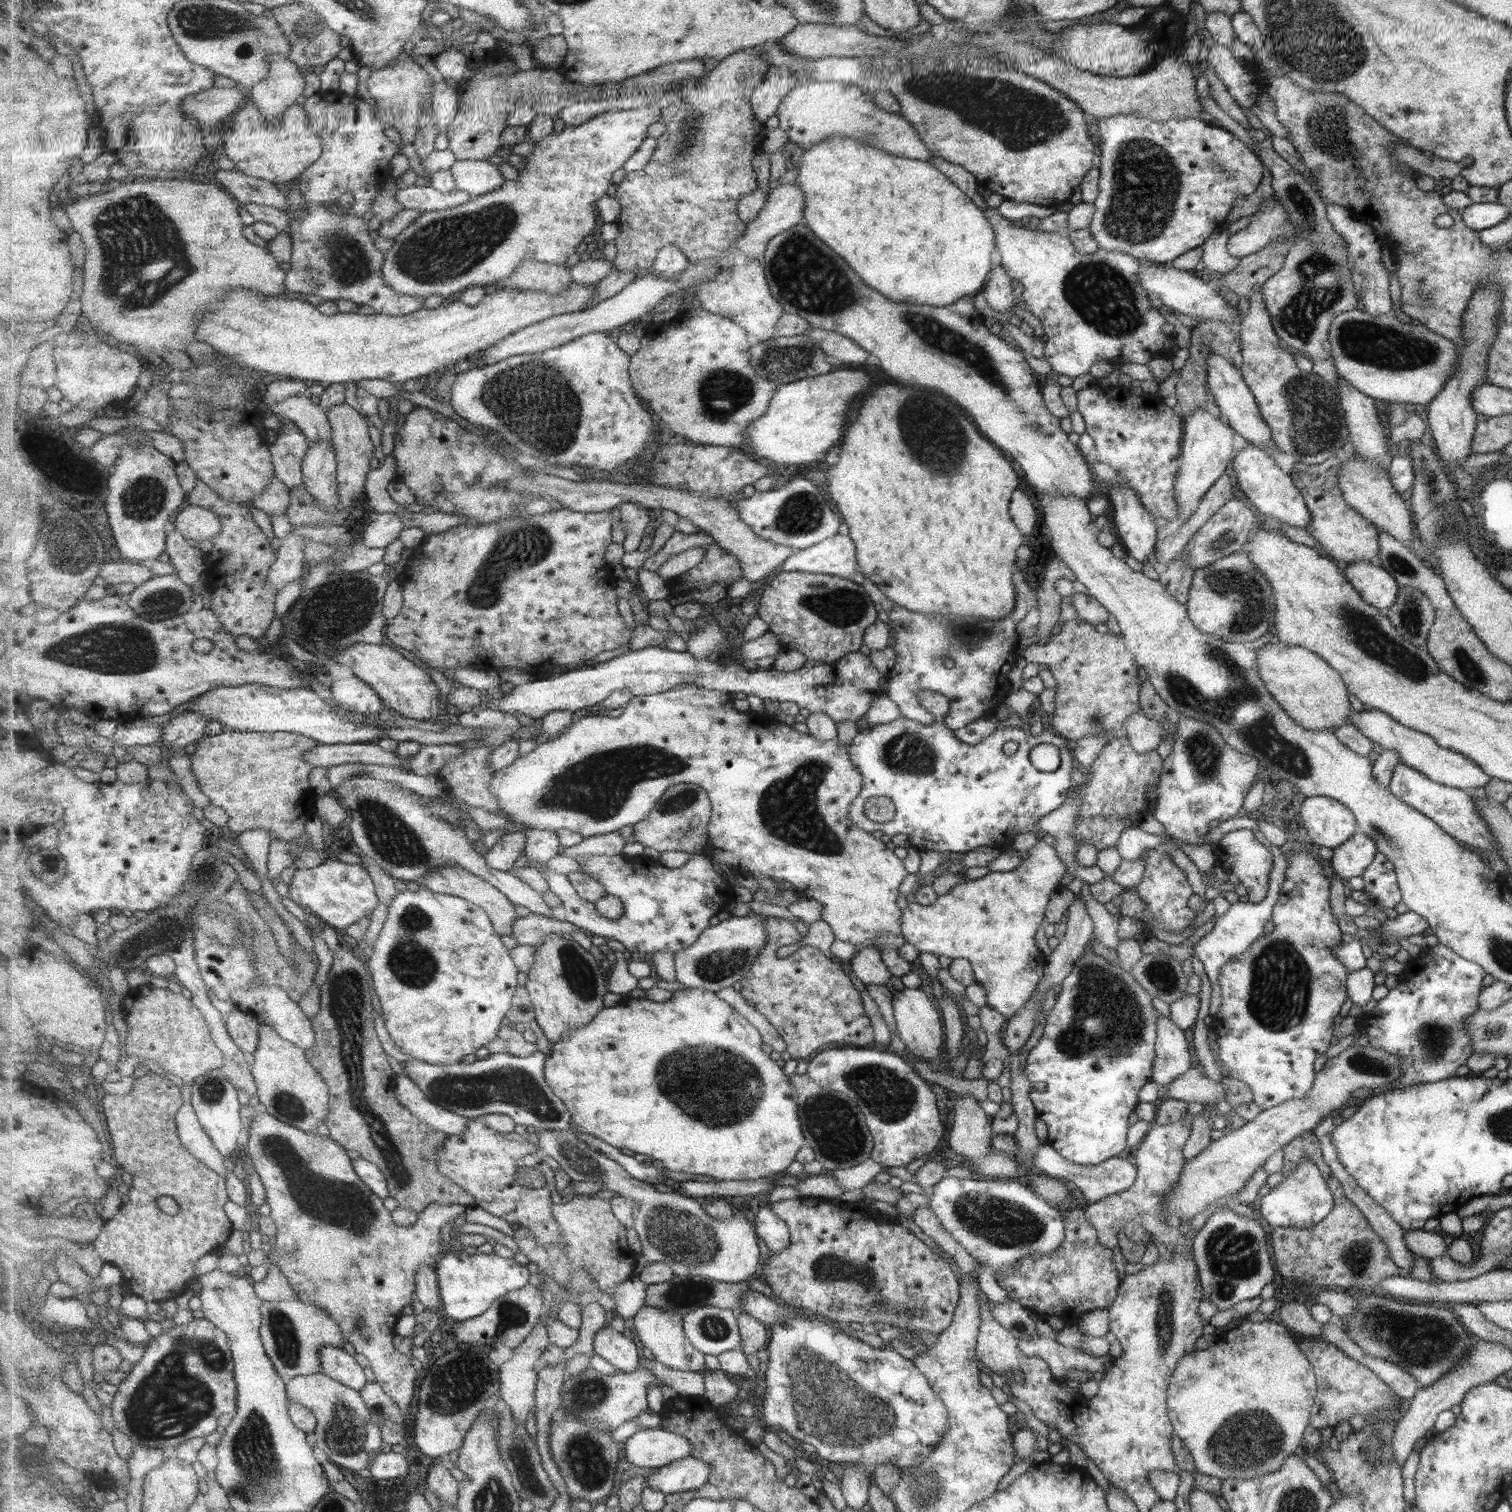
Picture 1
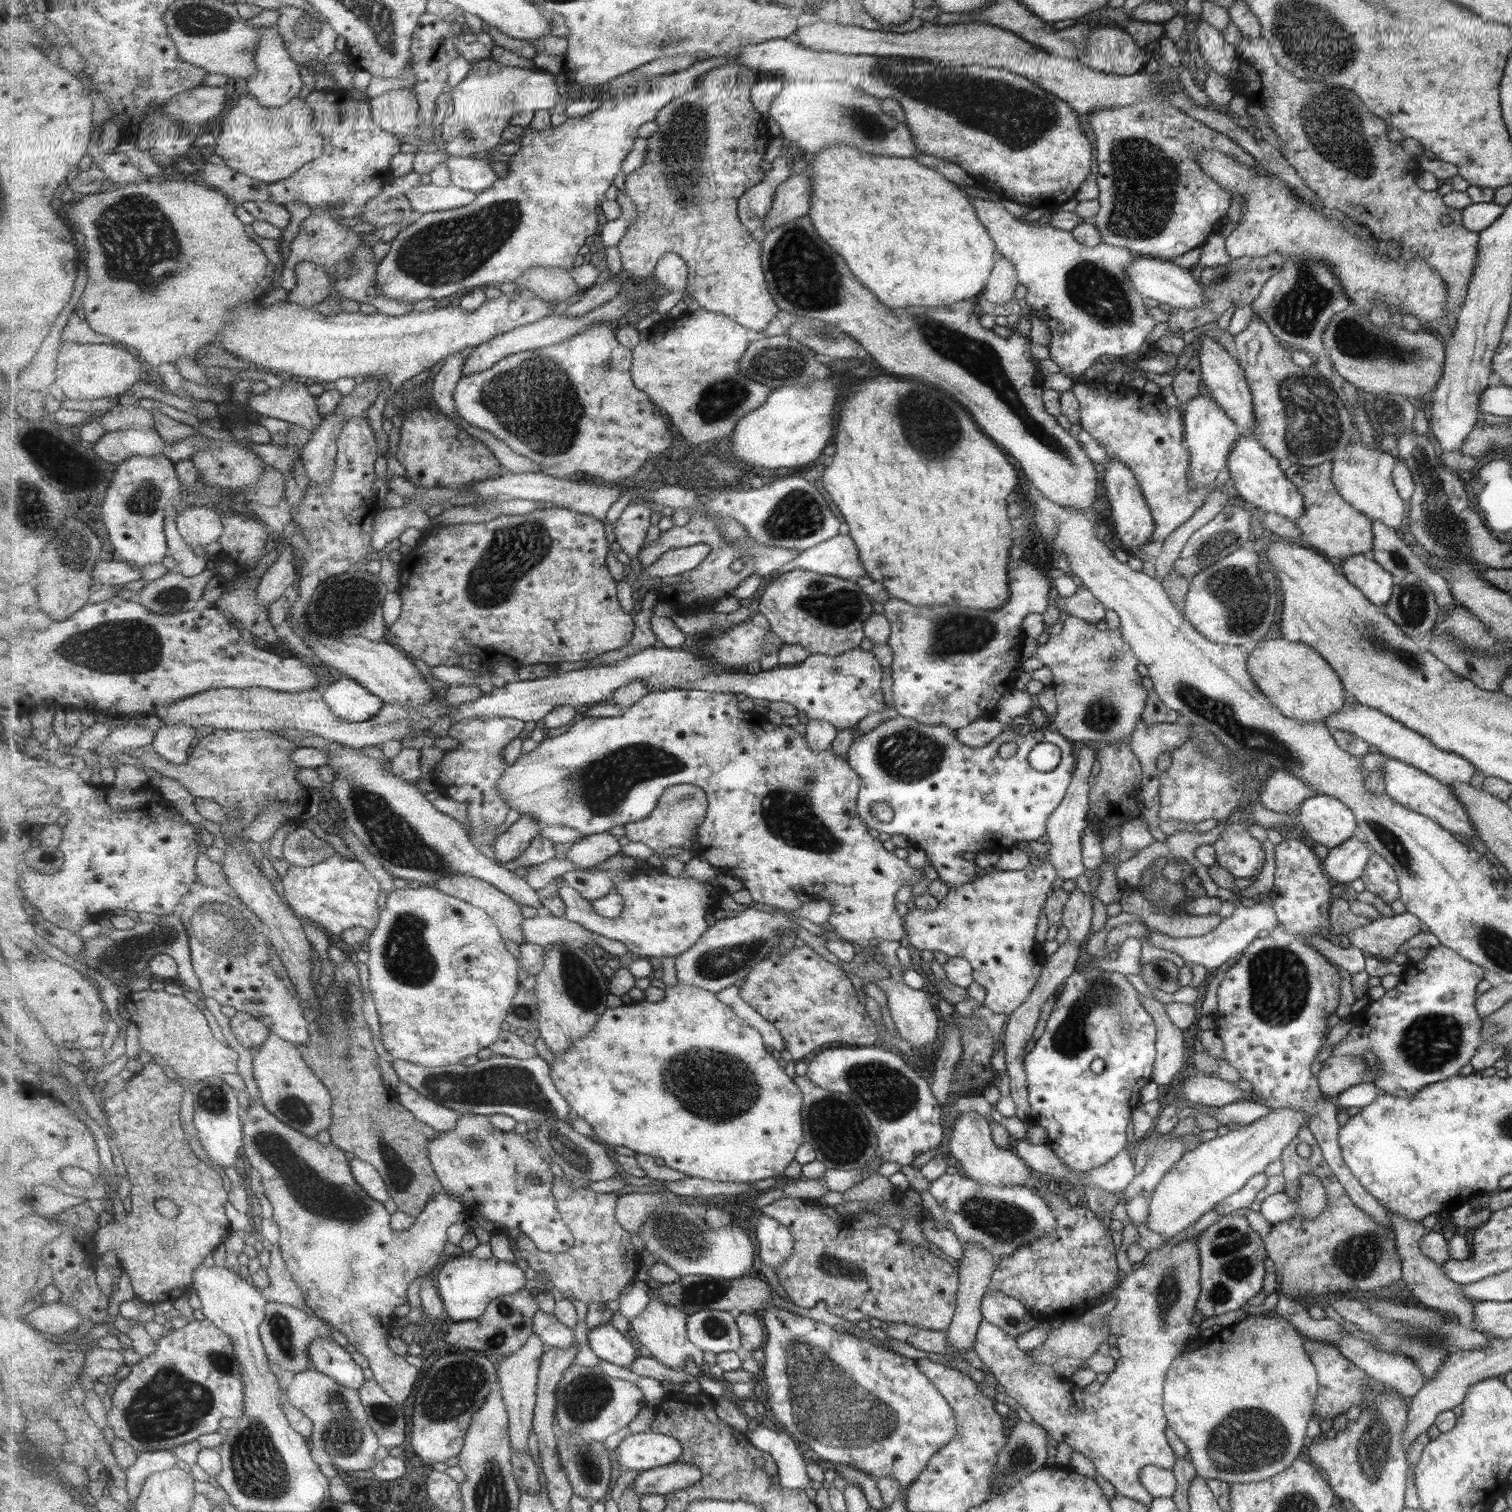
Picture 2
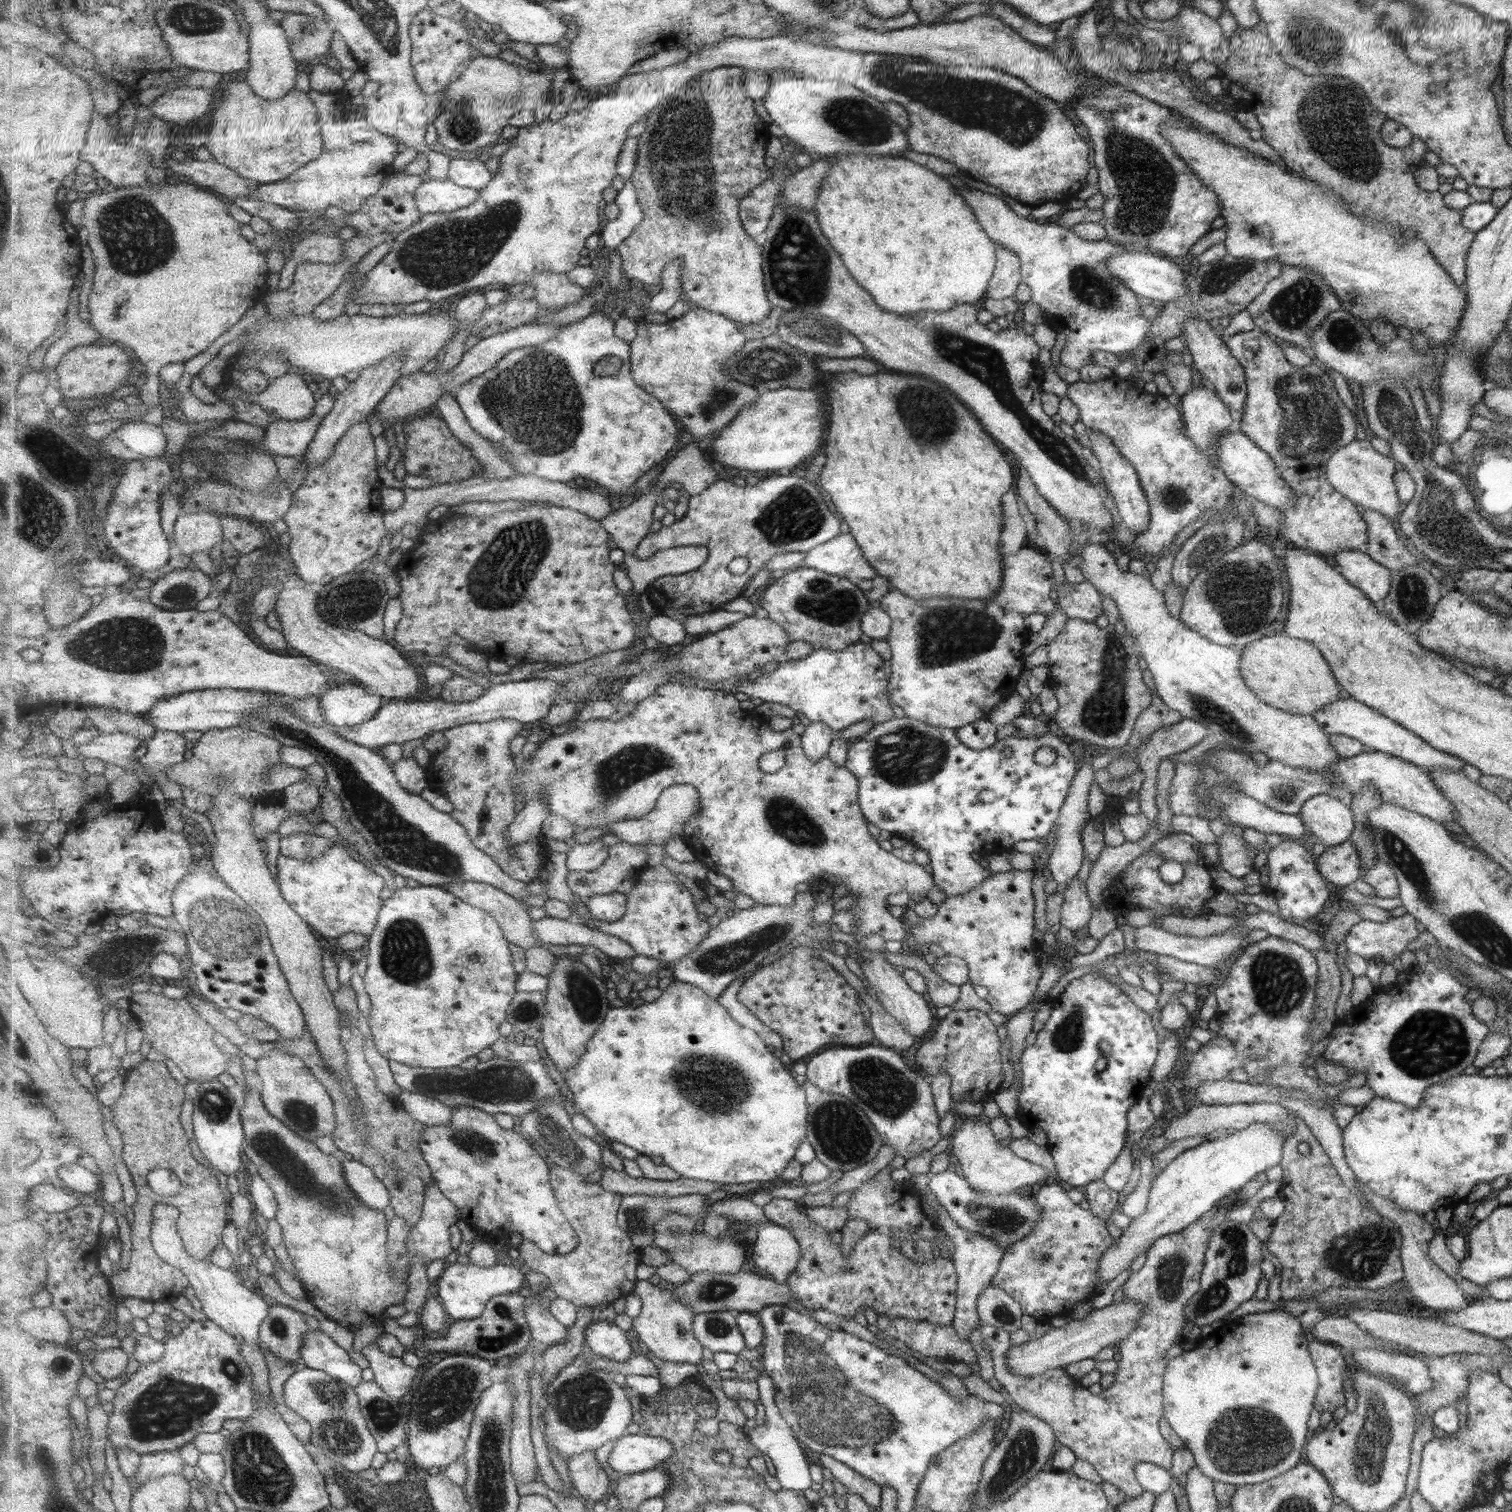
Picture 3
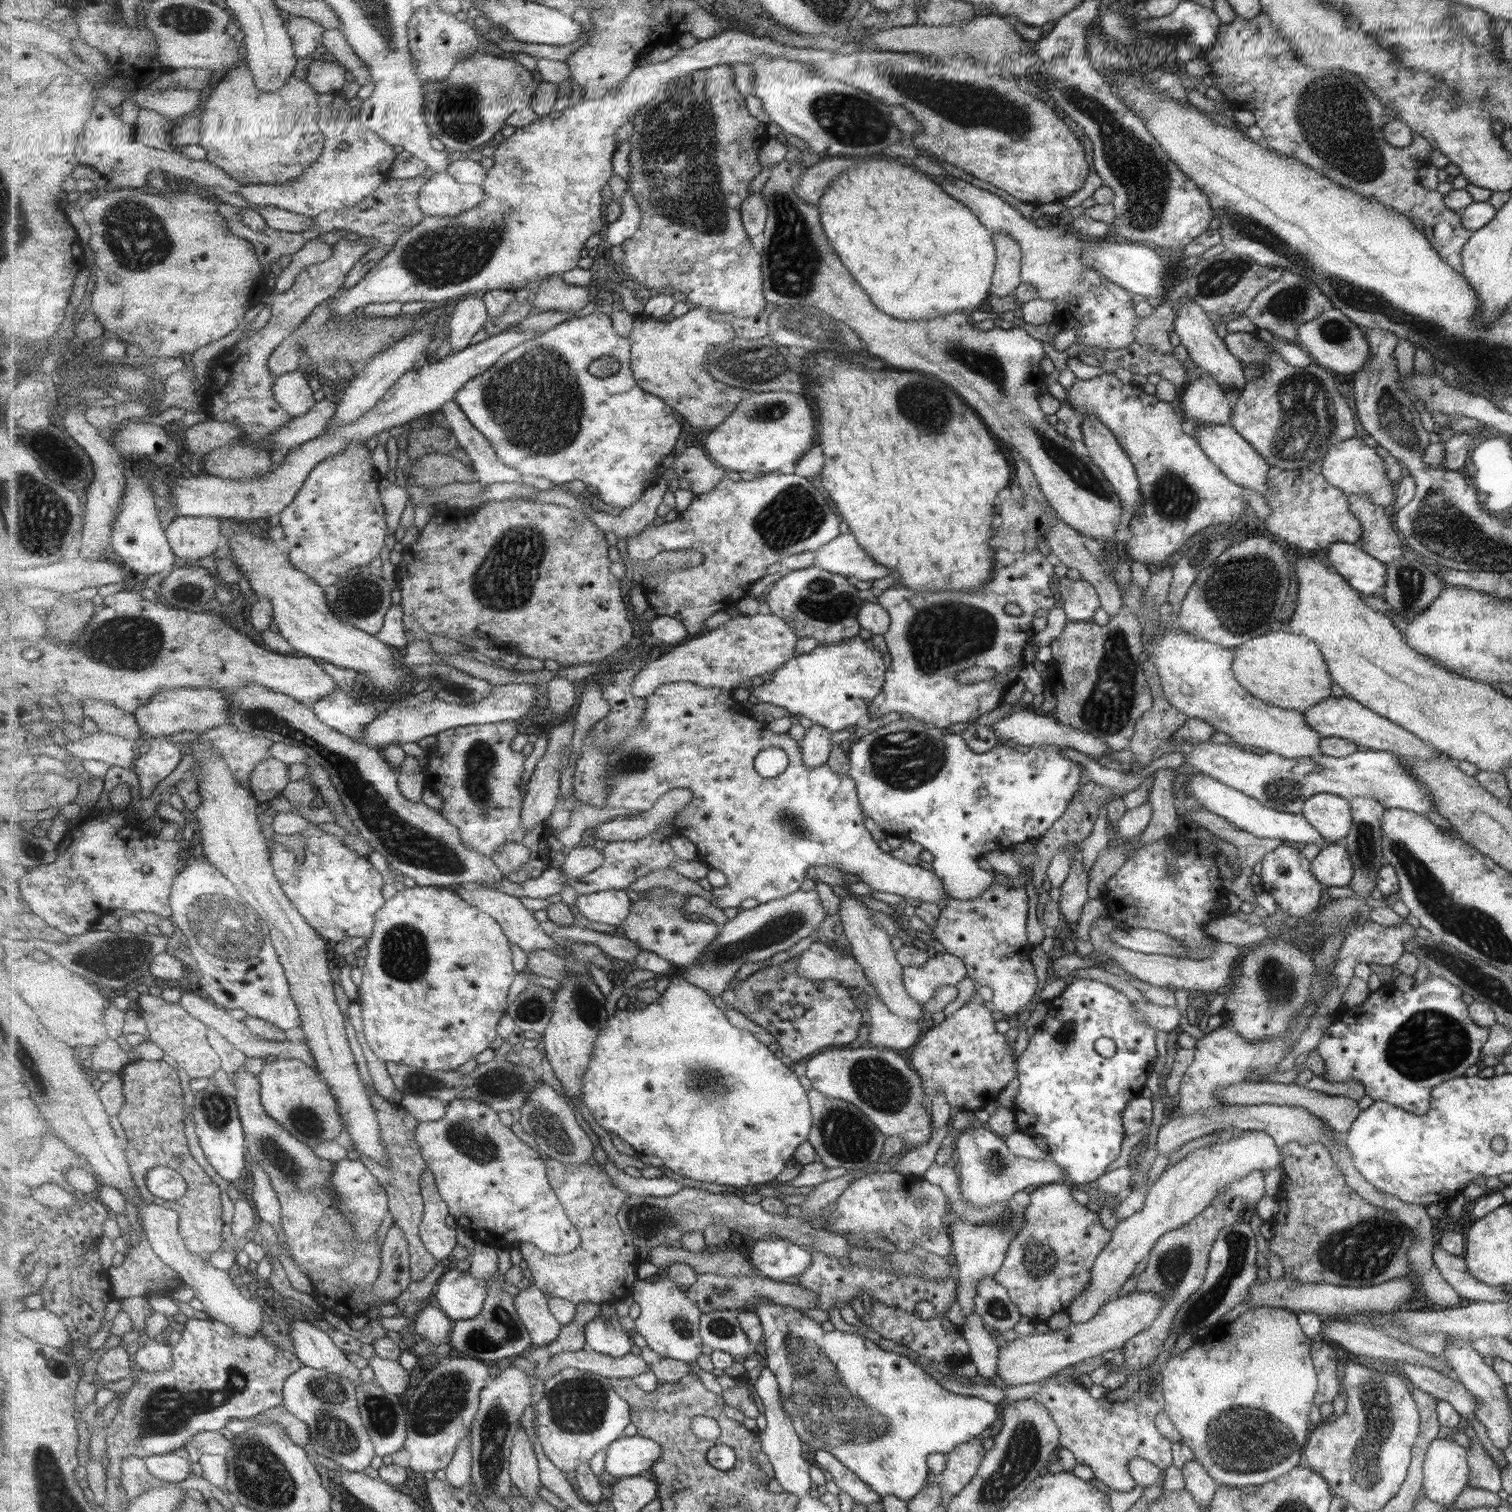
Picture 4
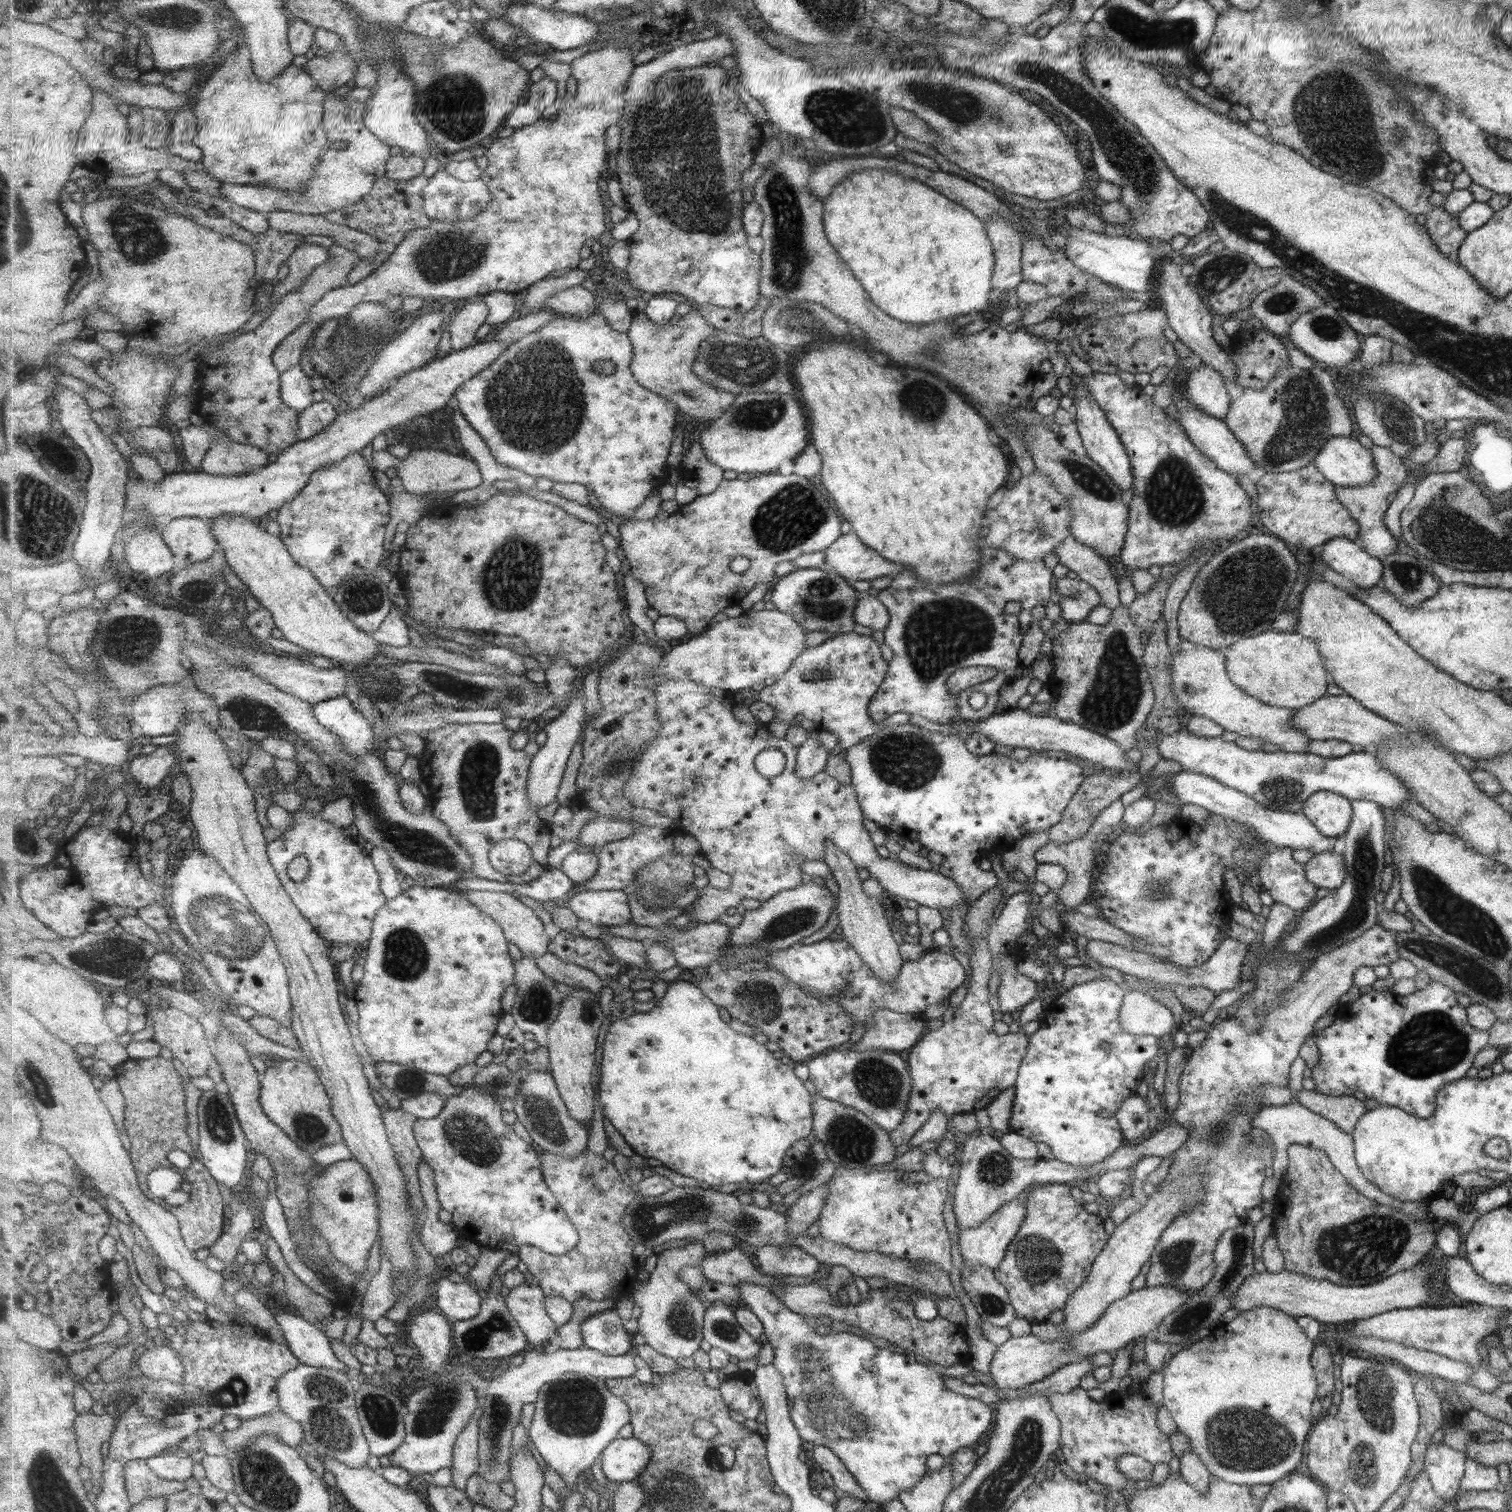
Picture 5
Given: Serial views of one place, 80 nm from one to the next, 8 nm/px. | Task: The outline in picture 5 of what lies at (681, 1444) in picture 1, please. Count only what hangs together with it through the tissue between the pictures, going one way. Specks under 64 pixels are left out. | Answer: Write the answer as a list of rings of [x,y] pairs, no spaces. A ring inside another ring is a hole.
[[[634,1436],[617,1438],[603,1451],[603,1472],[610,1482],[633,1482],[650,1463],[651,1455],[651,1447],[645,1441]]]

